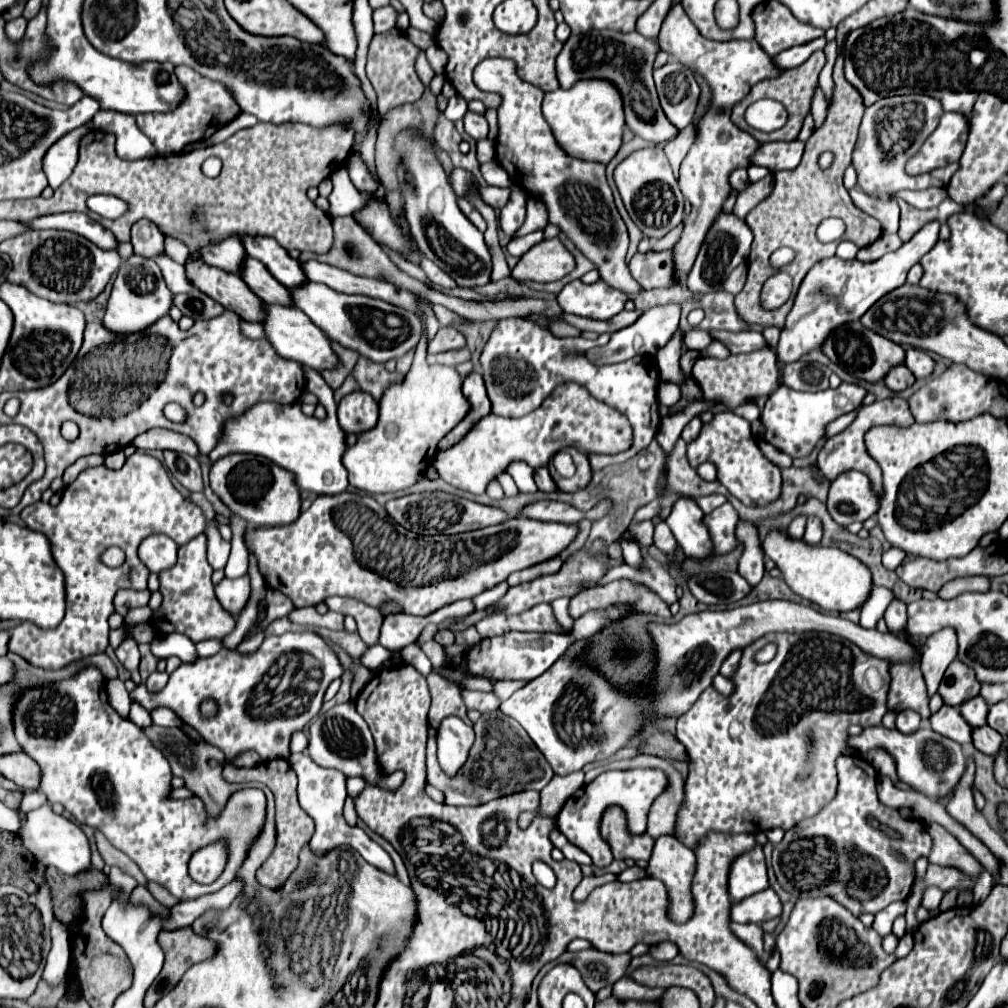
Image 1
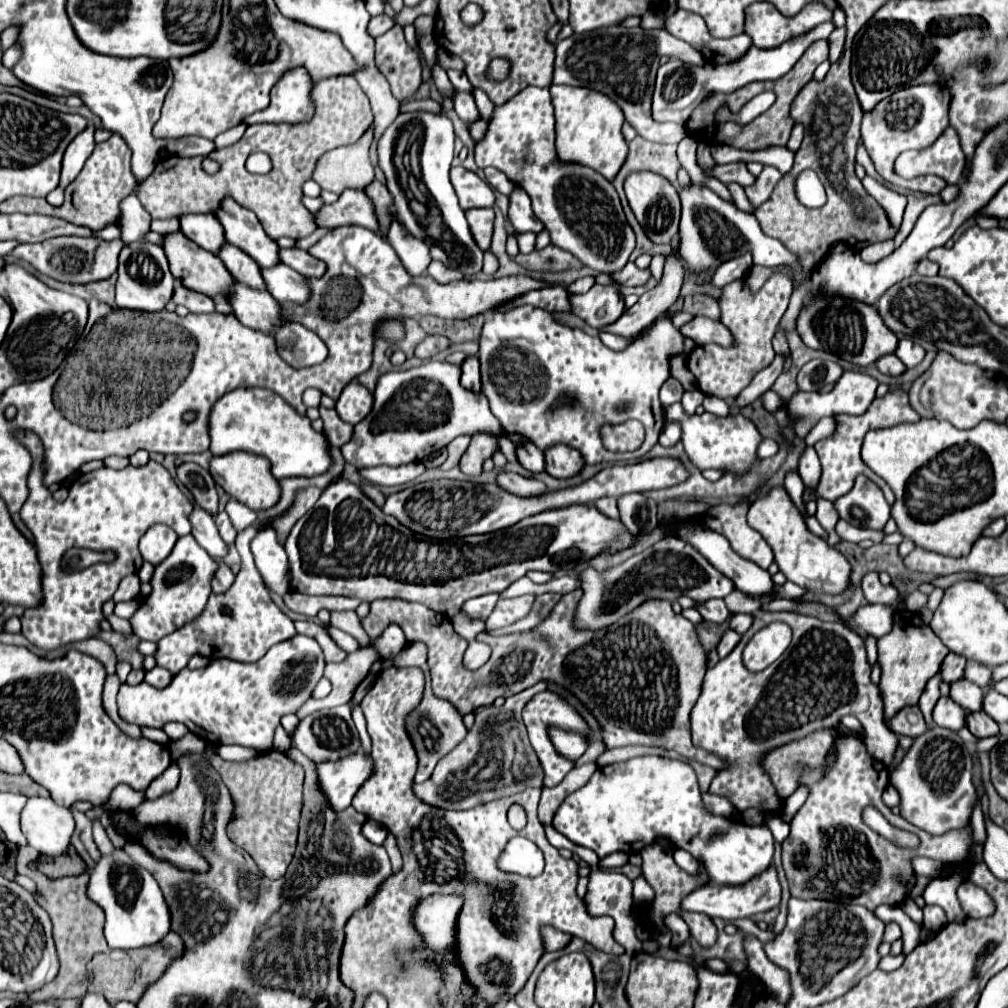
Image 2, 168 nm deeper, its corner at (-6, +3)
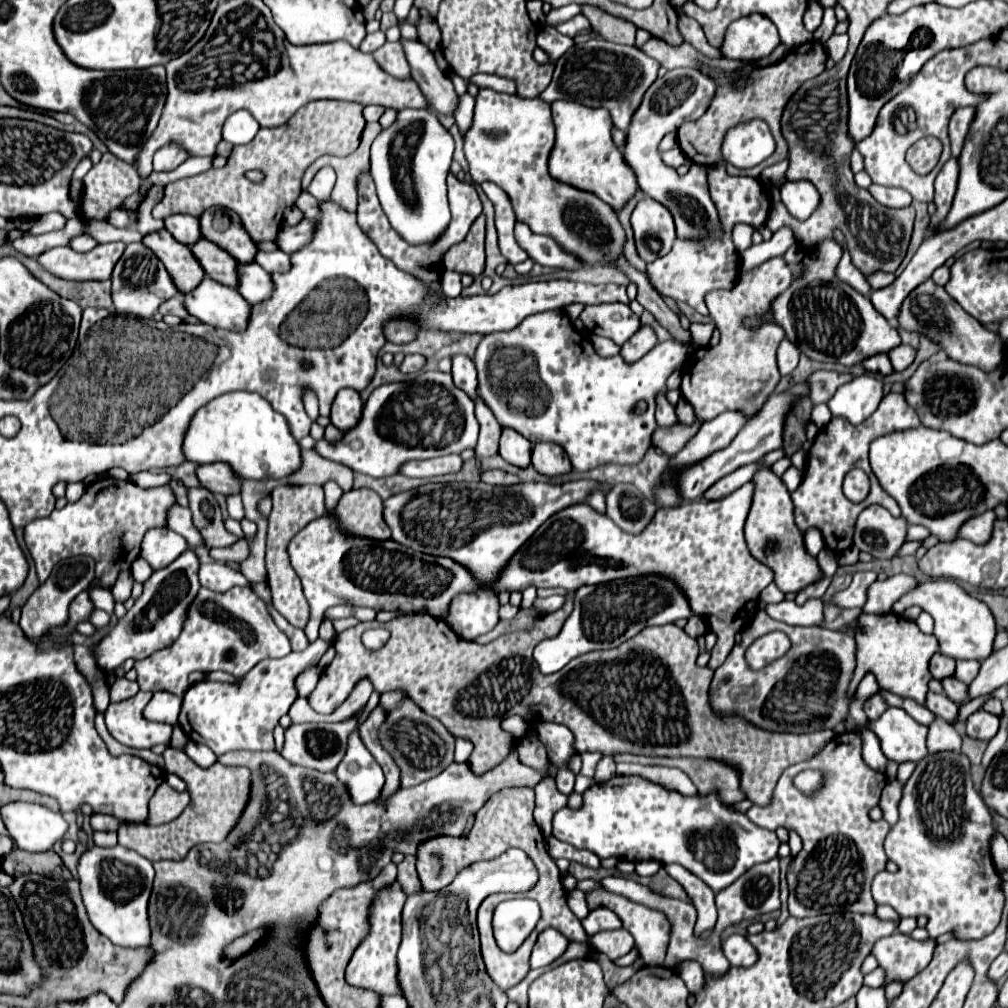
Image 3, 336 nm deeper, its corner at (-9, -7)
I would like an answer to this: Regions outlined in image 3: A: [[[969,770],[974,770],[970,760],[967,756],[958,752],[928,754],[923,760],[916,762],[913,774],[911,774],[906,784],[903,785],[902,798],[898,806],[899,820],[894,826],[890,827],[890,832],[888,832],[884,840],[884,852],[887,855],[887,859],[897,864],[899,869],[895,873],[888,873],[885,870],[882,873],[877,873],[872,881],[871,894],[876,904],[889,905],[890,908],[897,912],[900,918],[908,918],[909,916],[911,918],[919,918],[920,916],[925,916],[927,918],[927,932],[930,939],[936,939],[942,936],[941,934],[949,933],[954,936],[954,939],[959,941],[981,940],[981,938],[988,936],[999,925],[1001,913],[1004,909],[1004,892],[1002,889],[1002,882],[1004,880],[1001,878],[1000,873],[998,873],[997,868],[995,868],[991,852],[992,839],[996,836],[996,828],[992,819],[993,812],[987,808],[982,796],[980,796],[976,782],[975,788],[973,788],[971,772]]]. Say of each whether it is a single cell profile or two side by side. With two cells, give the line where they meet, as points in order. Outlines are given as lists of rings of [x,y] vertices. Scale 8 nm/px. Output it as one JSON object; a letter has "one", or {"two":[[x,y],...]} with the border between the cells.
{"A":"one"}

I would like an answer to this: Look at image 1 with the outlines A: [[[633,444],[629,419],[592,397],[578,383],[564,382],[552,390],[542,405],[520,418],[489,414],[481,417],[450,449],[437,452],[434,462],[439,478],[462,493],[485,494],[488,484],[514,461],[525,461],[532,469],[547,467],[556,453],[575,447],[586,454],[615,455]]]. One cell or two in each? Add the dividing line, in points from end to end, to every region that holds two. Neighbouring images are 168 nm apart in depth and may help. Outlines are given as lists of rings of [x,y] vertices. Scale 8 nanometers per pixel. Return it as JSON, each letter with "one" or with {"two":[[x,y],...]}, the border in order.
{"A":"one"}

